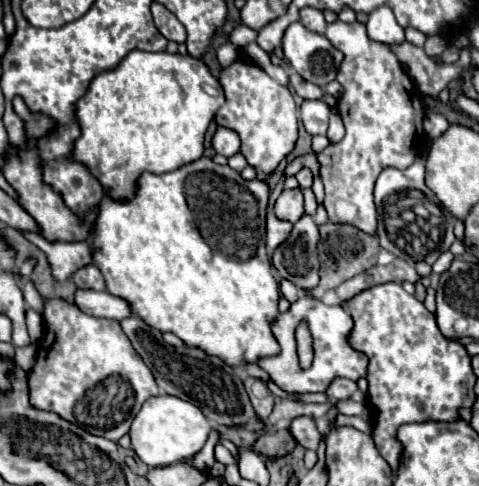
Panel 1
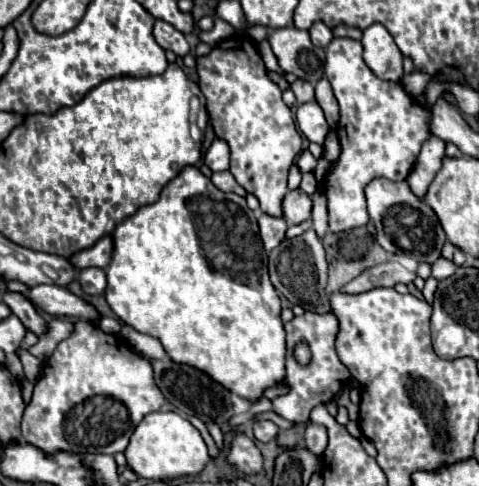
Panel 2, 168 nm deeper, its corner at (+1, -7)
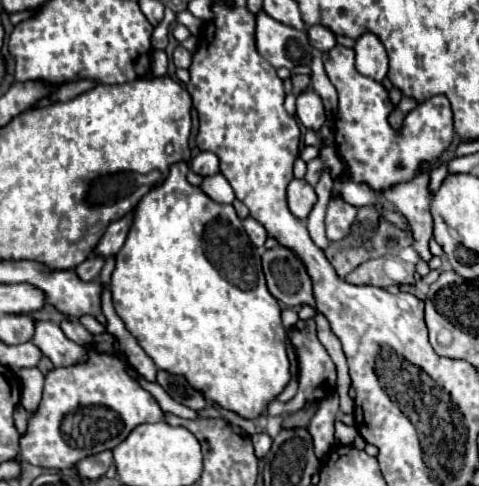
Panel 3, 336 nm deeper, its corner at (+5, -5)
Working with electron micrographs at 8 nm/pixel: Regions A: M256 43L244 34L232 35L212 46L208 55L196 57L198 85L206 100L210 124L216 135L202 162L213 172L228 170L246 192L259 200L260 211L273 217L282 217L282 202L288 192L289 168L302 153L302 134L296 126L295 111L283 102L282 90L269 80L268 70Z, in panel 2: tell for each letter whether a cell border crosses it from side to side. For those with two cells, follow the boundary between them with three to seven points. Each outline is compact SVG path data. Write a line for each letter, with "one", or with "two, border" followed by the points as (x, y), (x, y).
A: two, border (216, 137), (222, 138), (230, 150), (228, 170)

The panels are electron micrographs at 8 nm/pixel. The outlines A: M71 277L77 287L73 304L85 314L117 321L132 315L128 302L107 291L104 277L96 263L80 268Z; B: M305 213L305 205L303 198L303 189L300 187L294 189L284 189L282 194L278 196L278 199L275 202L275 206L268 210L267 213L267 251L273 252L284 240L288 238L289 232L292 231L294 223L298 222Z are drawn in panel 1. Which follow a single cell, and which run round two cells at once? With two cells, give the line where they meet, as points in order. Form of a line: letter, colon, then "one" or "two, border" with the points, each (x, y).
A: two, border (77, 289), (92, 289), (106, 290)
B: two, border (272, 209), (280, 219), (286, 219), (292, 225)

